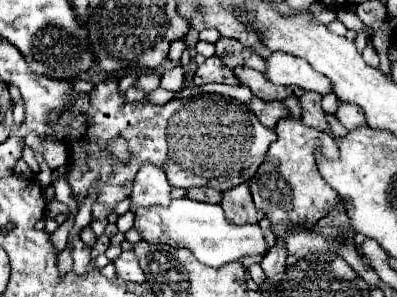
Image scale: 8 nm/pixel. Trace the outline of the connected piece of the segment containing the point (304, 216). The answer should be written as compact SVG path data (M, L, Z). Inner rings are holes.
M282 118L276 126L278 140L270 144L266 160L258 168L256 176L250 180L250 190L256 206L270 218L272 232L300 232L314 230L316 224L326 218L332 210L346 212L346 200L342 200L320 176L316 166L316 152L326 158L338 154L332 136L304 126L296 118ZM316 150L316 152L314 152Z

